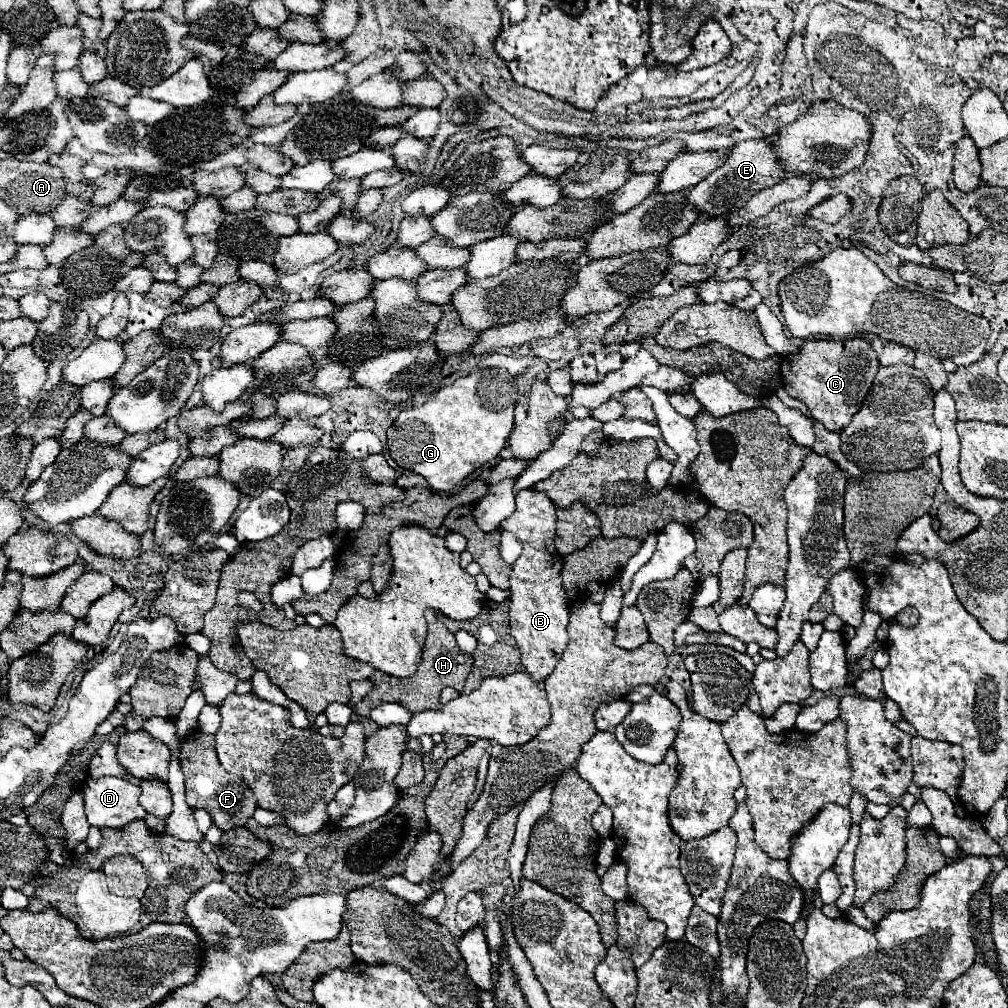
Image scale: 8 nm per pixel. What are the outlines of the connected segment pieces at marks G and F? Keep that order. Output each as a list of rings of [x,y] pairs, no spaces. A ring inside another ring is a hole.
[[[488,368],[488,372],[478,370],[470,374],[468,378],[458,378],[454,384],[442,388],[436,396],[432,396],[420,408],[400,412],[396,422],[388,428],[390,456],[404,470],[422,474],[428,480],[432,490],[450,492],[464,478],[468,478],[474,470],[496,460],[500,450],[506,446],[508,436],[514,428],[514,406],[516,406],[516,402],[510,402],[510,398],[514,398],[514,390],[510,390],[510,382],[502,378],[500,368]]]
[[[194,730],[184,738],[182,744],[184,746],[180,754],[180,768],[186,778],[186,804],[190,808],[208,810],[212,816],[212,822],[224,832],[236,826],[244,826],[256,810],[256,798],[238,776],[228,774],[218,762],[216,748],[214,748],[214,734],[208,736],[208,734],[202,734],[200,730]]]

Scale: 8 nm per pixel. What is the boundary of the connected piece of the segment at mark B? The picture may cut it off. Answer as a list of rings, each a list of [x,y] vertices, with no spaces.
[[[534,490],[518,492],[518,540],[524,550],[510,574],[510,634],[520,652],[522,666],[536,682],[542,682],[556,666],[568,644],[568,604],[562,592],[562,556],[554,548],[556,506],[546,494]]]

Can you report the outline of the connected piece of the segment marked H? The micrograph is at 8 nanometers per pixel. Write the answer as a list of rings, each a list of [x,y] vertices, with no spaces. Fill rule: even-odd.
[[[426,610],[424,616],[428,622],[428,636],[426,636],[426,644],[422,650],[422,662],[420,662],[416,674],[410,678],[394,678],[390,674],[374,672],[370,676],[370,680],[374,682],[374,690],[370,694],[366,694],[366,698],[358,706],[354,706],[354,710],[360,716],[368,718],[372,708],[378,704],[384,704],[384,702],[398,702],[398,704],[406,706],[412,714],[420,712],[420,710],[438,710],[440,708],[438,698],[440,698],[442,688],[452,686],[456,692],[462,692],[466,678],[468,678],[468,672],[472,668],[472,656],[458,650],[454,634],[450,634],[446,630],[446,626],[440,622],[440,618],[436,616],[434,610]]]

